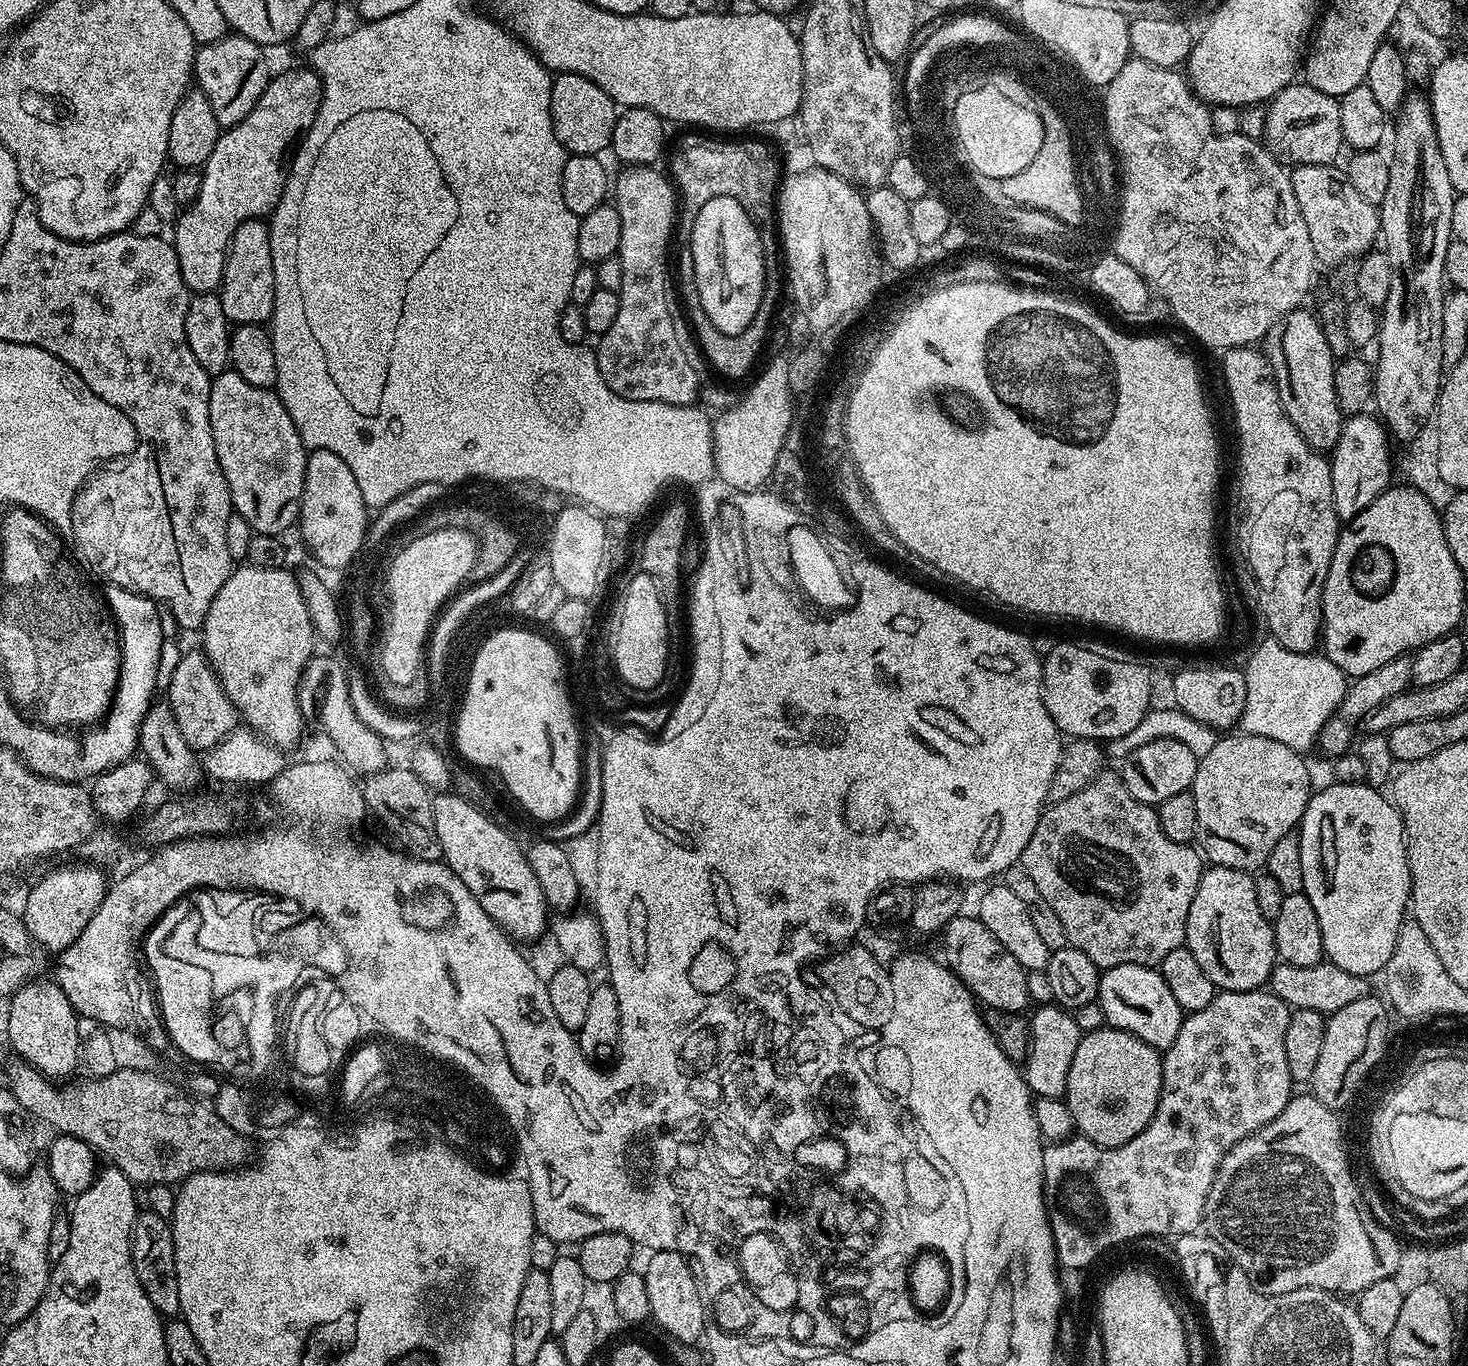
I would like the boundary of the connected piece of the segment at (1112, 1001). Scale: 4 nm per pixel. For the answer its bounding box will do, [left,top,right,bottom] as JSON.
[1098,964,1185,1050]

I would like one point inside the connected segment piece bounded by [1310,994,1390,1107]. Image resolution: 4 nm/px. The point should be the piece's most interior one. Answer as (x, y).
(1352, 1040)

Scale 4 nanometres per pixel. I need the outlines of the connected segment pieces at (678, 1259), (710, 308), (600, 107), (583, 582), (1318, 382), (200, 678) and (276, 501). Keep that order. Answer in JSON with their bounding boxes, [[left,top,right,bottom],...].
[[642,1252,704,1344],[692,197,764,336],[550,72,618,156],[546,506,609,600],[1262,306,1346,454],[166,651,238,754],[210,370,309,537]]

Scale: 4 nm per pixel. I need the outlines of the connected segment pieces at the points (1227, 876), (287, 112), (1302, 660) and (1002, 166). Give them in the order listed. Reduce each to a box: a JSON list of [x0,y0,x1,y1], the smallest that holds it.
[[1184,866,1278,992],[174,66,323,293],[1239,638,1350,754],[956,86,1044,180]]

